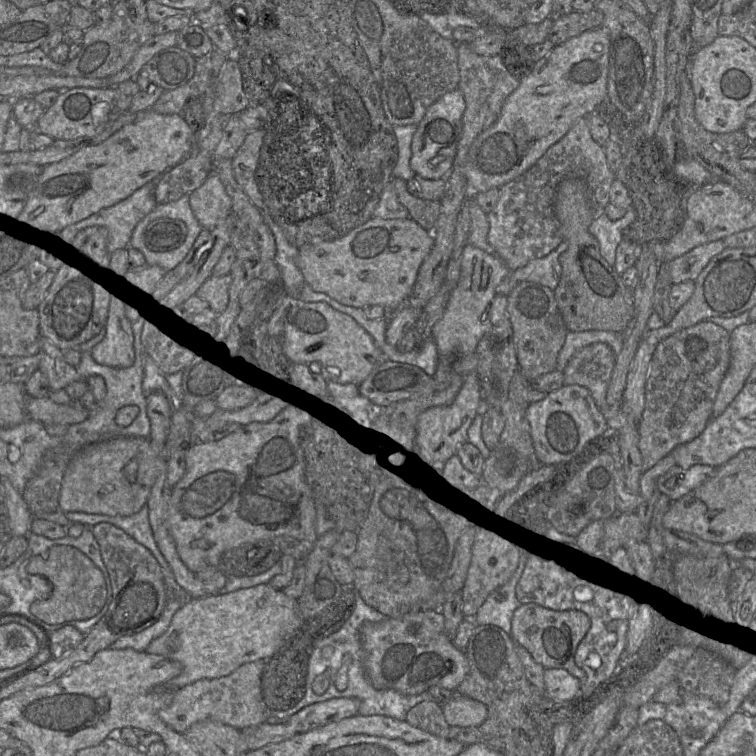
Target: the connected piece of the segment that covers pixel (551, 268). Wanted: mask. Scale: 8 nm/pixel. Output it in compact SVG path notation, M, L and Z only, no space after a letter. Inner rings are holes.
M563 240L554 250L542 258L530 260L525 266L511 272L519 282L533 282L554 290L561 276L562 268L559 255L567 249L567 242Z

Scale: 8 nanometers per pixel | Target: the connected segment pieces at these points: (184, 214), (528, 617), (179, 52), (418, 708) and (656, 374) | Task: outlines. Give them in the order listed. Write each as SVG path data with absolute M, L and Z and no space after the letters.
M185 194L176 201L157 204L135 227L130 247L140 250L148 265L157 265L170 271L187 256L202 229L190 207L190 196Z
M529 603L522 604L515 610L511 636L516 644L527 649L533 659L545 669L564 669L578 678L582 685L586 682L586 673L576 665L574 656L590 626L590 618L582 611L557 611Z
M169 47L148 61L134 79L142 91L146 91L150 84L164 90L174 90L193 77L195 60L196 58L179 47Z
M423 701L411 708L405 721L413 727L422 729L441 738L447 738L450 726L447 724L441 705Z
M701 321L660 341L654 350L645 386L645 405L638 423L642 472L649 470L672 450L698 437L712 418L720 384L730 365L730 333L709 321Z

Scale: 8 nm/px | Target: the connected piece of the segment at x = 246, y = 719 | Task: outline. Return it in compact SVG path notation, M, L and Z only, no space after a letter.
M265 660L248 662L226 676L200 679L176 690L172 702L158 716L173 730L184 734L191 725L212 720L239 730L267 721L269 710L263 700L261 678Z

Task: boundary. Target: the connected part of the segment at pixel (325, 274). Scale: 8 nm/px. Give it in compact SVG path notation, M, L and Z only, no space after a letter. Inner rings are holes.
M373 217L345 236L304 245L299 248L297 265L306 283L316 292L325 293L339 303L356 308L381 305L397 310L406 304L416 283L419 270L434 245L433 231L428 231L413 219L382 219Z

